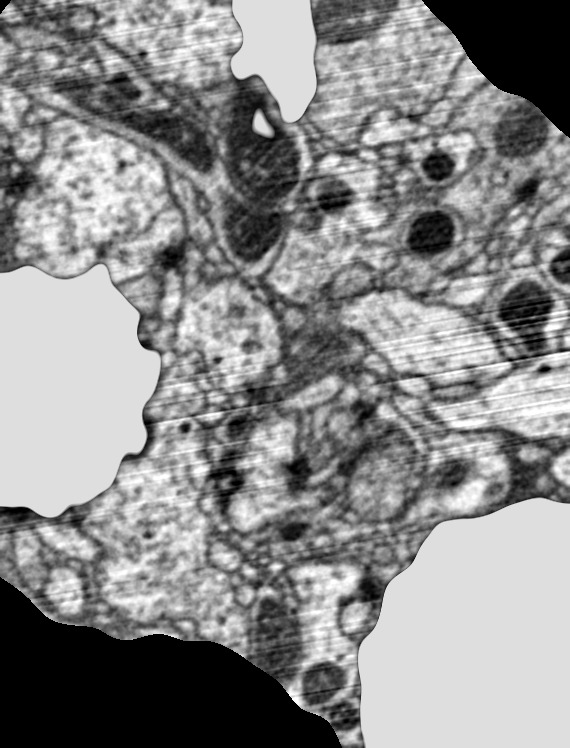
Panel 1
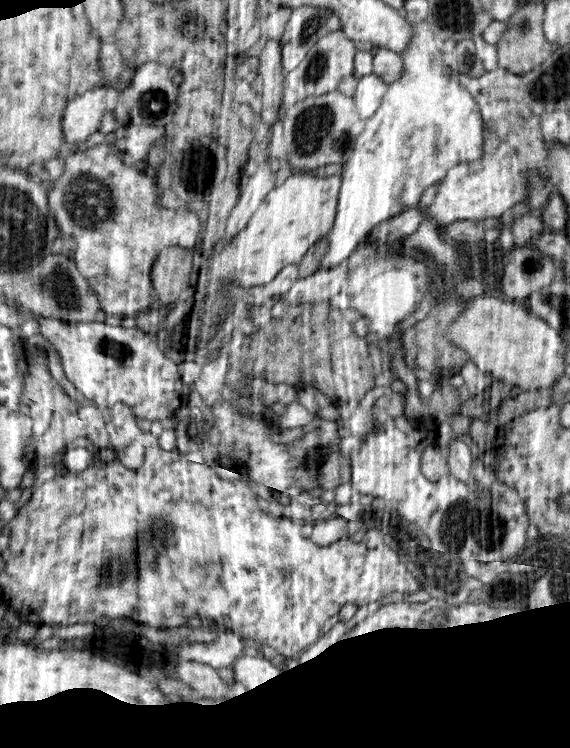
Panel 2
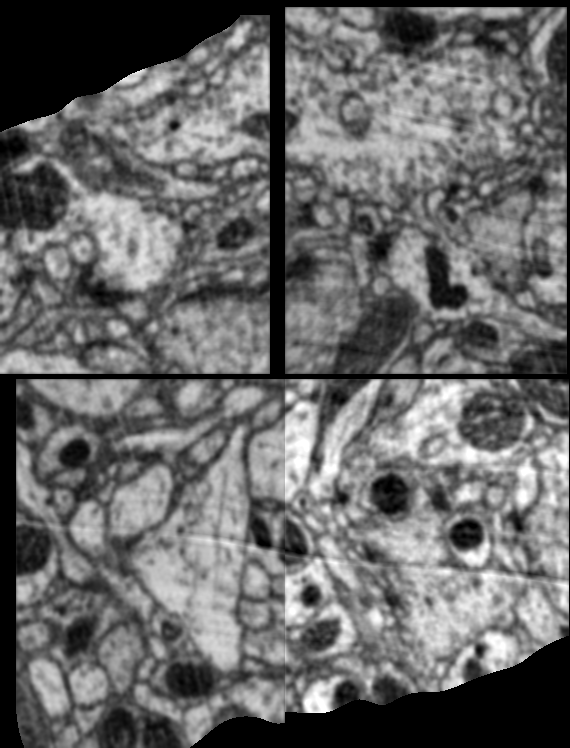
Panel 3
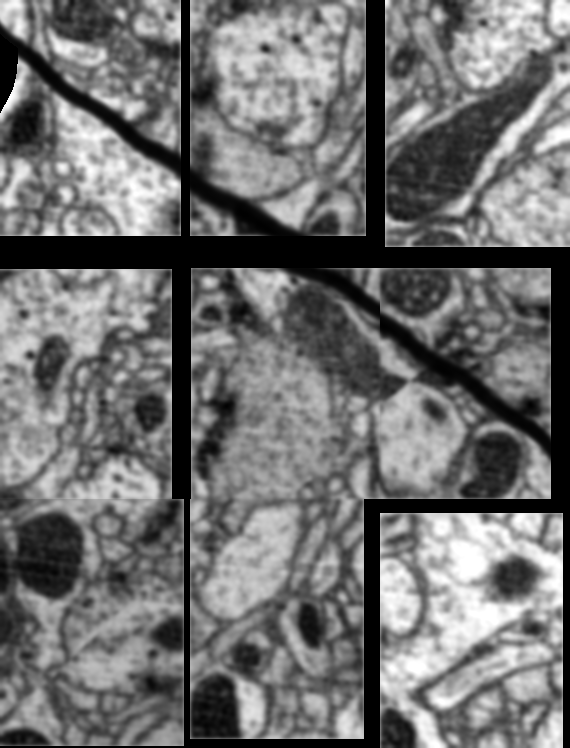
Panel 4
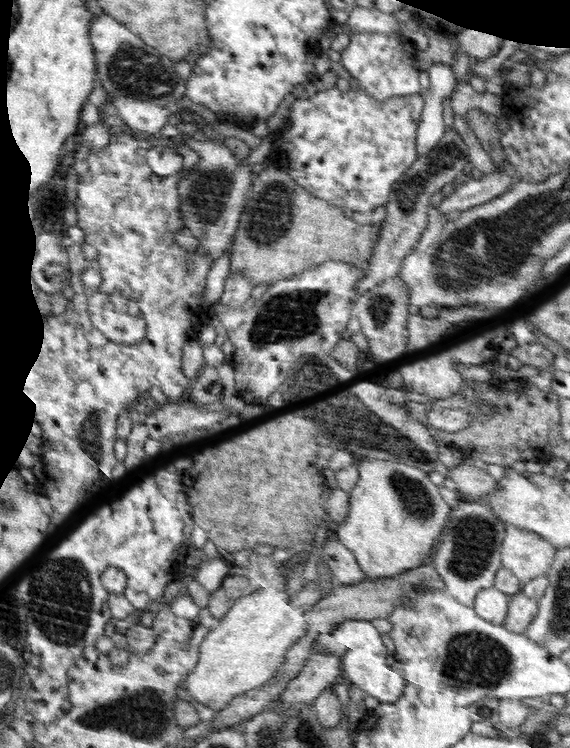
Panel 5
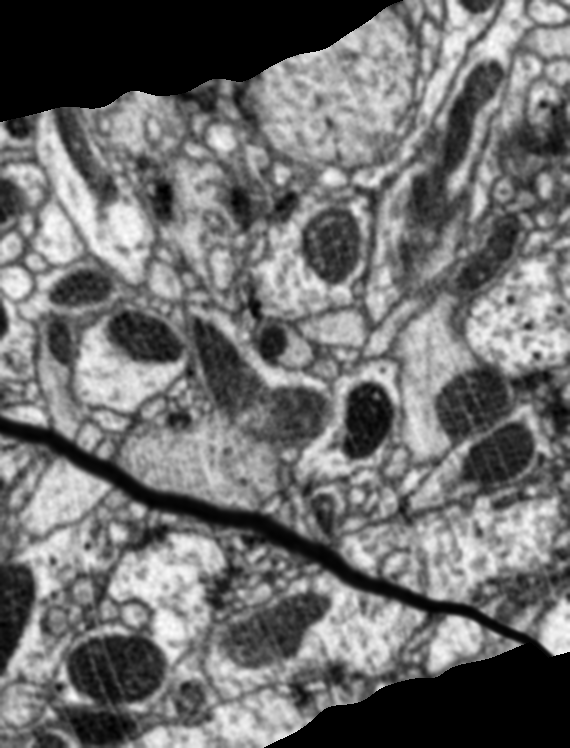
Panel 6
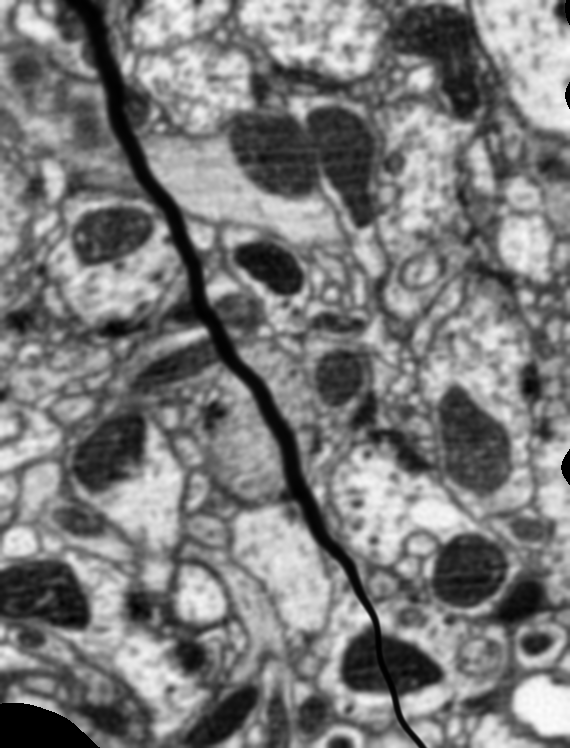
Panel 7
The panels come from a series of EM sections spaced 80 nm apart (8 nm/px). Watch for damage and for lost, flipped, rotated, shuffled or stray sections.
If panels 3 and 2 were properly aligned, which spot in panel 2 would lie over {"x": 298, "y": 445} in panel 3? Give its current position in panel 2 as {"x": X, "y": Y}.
{"x": 268, "y": 234}

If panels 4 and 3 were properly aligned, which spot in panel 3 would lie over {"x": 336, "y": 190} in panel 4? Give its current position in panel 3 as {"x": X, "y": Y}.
{"x": 514, "y": 332}

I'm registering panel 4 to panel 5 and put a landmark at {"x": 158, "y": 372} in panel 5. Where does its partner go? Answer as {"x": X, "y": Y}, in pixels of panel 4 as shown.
{"x": 125, "y": 308}

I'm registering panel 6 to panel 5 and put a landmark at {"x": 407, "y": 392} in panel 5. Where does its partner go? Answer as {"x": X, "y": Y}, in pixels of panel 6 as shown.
{"x": 251, "y": 313}

